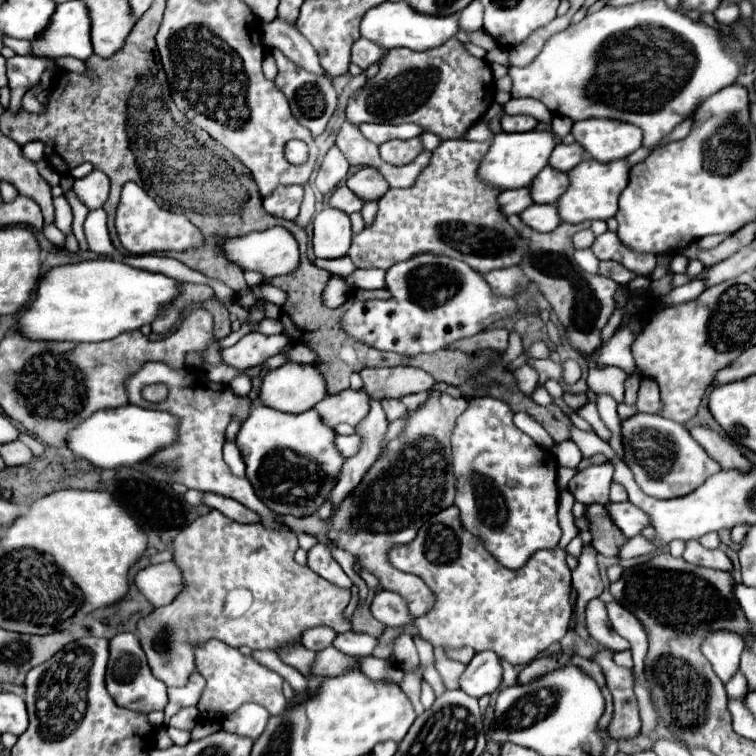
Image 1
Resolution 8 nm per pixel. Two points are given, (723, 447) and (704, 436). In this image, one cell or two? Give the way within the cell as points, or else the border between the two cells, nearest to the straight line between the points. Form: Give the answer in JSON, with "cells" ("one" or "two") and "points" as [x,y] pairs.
{"cells":"one","points":[[714,441]]}

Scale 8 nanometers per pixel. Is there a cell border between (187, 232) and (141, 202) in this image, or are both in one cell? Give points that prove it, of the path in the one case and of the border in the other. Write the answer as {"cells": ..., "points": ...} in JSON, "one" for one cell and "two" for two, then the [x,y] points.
{"cells":"one","points":[[163,216]]}

